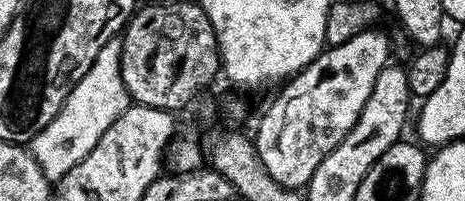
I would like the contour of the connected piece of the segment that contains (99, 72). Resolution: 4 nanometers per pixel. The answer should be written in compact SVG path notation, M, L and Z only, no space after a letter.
M112 43L101 47L93 67L71 88L67 102L61 107L59 114L30 142L30 152L35 154L35 162L47 176L48 181L58 183L63 176L109 131L109 127L127 110L129 98L123 82L123 55L118 44Z

